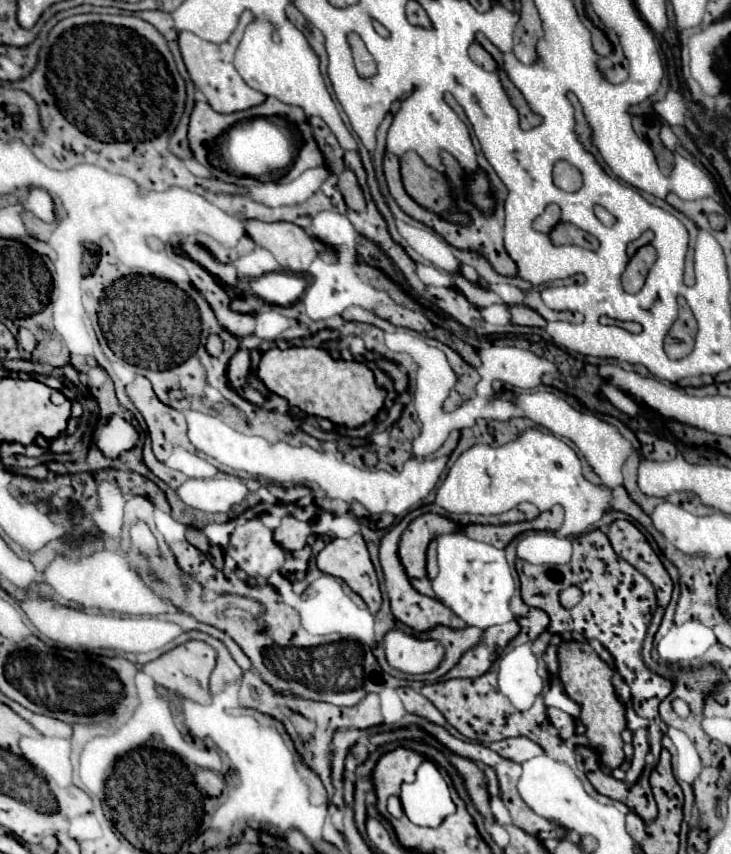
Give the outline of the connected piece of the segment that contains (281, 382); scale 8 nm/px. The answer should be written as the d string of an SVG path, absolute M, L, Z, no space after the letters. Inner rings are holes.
M276 347L268 349L262 353L256 375L270 393L280 395L292 407L350 429L368 423L386 399L386 391L374 383L374 375L364 363L342 359L334 361L328 351L318 347L290 347L284 351Z

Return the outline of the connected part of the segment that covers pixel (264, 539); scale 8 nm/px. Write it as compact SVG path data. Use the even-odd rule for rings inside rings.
M248 519L230 535L228 555L250 579L268 579L274 571L282 569L286 551L274 543L268 527L258 519Z

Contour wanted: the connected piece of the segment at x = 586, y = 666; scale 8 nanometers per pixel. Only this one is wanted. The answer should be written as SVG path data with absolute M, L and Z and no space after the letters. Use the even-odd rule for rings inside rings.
M562 641L558 647L558 667L560 681L564 685L566 695L580 705L580 721L586 725L586 737L590 747L598 753L602 765L616 769L624 761L622 737L620 733L626 729L626 713L620 699L614 693L612 675L614 671L596 655L596 651L588 643L578 641Z

